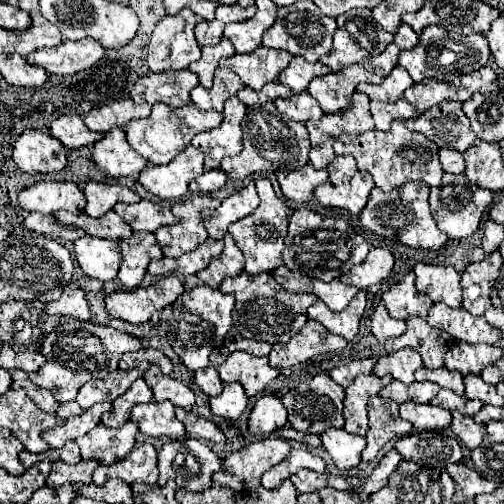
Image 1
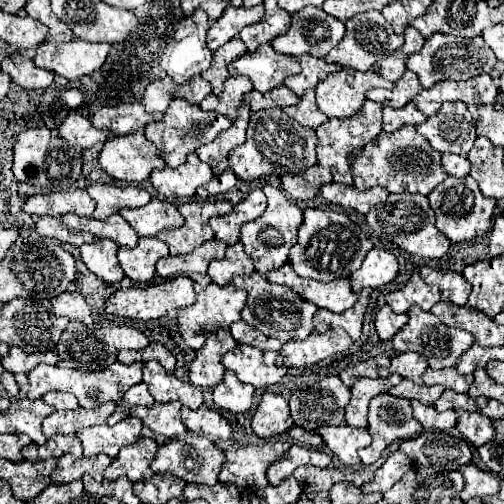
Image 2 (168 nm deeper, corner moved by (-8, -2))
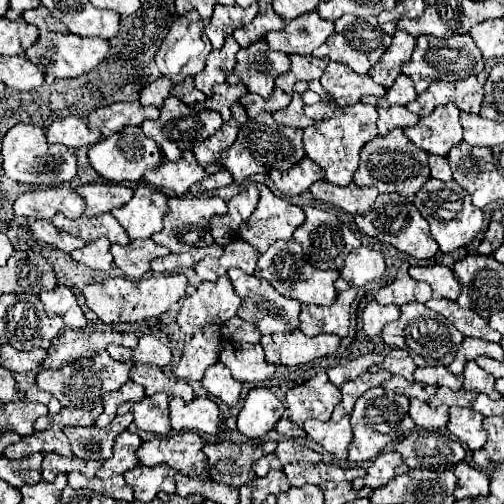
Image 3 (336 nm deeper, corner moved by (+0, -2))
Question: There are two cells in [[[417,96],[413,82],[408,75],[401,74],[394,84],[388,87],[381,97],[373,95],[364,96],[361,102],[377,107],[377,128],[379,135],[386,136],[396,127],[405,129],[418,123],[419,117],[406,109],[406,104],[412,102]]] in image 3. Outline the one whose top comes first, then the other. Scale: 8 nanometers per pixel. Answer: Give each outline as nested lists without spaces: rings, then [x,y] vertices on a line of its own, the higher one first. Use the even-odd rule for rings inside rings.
[[[401,74],[394,84],[388,87],[386,93],[381,97],[373,95],[364,96],[361,102],[372,105],[373,107],[392,107],[412,102],[417,96],[413,82],[408,75]]]
[[[403,105],[377,107],[377,112],[377,128],[379,135],[382,136],[386,136],[388,132],[396,127],[401,127],[401,129],[413,127],[421,119],[416,113],[408,111],[406,106]]]

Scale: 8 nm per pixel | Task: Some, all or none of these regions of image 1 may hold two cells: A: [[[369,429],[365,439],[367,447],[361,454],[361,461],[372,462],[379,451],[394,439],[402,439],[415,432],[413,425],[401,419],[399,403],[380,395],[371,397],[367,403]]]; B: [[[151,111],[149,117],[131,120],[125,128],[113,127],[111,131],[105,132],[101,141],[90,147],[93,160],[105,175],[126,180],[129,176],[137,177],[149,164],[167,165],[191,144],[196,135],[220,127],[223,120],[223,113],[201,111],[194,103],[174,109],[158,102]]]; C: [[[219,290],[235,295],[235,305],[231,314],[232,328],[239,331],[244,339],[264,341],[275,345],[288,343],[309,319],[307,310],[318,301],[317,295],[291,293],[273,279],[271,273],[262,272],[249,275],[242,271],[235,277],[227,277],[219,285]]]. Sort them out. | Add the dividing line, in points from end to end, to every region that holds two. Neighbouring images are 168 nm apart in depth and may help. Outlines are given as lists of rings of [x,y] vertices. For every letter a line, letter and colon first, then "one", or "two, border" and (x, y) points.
A: one
B: two, border (125, 128), (124, 132), (127, 142), (149, 163)
C: one

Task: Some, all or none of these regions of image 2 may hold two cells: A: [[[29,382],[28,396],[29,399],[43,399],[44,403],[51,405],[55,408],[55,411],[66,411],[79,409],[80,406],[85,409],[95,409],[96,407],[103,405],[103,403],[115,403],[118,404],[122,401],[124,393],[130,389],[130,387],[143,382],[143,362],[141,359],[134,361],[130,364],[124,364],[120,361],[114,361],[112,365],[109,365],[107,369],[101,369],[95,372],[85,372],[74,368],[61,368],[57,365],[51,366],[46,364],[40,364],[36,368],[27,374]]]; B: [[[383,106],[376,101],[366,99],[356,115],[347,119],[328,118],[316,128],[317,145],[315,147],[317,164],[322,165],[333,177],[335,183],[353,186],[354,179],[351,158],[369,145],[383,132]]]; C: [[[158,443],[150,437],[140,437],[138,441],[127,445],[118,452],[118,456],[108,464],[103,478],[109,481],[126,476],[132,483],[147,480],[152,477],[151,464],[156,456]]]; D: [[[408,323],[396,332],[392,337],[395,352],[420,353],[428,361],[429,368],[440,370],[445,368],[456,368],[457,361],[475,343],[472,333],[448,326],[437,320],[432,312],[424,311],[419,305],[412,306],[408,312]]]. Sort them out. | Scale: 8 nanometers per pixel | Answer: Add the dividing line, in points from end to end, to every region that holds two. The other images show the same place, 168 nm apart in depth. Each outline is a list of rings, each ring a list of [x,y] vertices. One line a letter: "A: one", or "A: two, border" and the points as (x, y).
A: two, border (40, 397), (49, 391), (65, 391), (69, 392), (81, 405)
B: one
C: one
D: one

